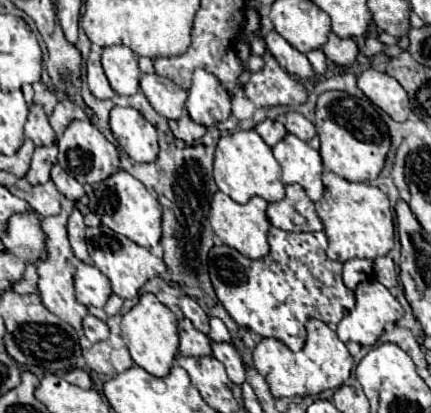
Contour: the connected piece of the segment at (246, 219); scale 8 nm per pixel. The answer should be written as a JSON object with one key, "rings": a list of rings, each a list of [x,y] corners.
{"rings":[[[218,191],[214,193],[212,199],[212,207],[210,207],[210,223],[214,233],[222,239],[222,243],[226,243],[232,249],[238,249],[242,255],[250,257],[250,259],[260,259],[268,253],[268,229],[270,229],[270,221],[266,219],[266,201],[262,197],[252,197],[246,205],[240,205],[236,201],[232,201],[226,193]]]}

